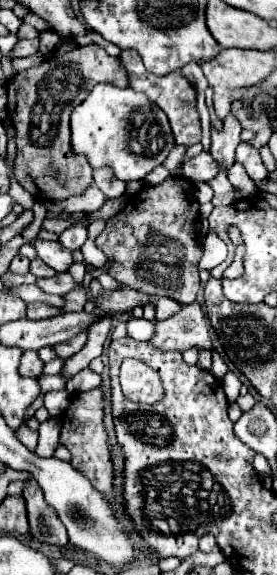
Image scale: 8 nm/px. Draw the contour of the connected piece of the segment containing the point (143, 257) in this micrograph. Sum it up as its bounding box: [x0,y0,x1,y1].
[96,177,202,305]

